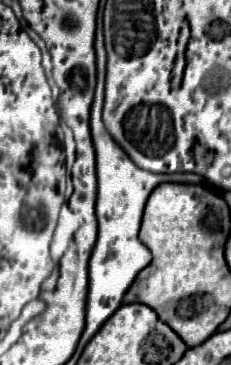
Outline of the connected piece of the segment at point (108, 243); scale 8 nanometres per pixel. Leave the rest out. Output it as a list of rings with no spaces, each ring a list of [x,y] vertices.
[[[99,23],[95,35],[95,55],[97,55],[97,89],[91,107],[91,137],[97,155],[97,205],[95,215],[99,221],[99,237],[89,261],[89,293],[85,305],[85,329],[79,339],[79,347],[85,347],[89,339],[99,331],[99,327],[117,311],[121,299],[137,273],[145,269],[151,261],[151,251],[139,241],[139,225],[143,207],[147,203],[149,193],[165,181],[173,183],[203,183],[203,179],[195,173],[171,173],[171,175],[155,175],[149,171],[139,169],[127,153],[113,141],[101,121],[101,107],[103,107],[103,87],[105,87],[105,47],[103,47],[103,29]]]

